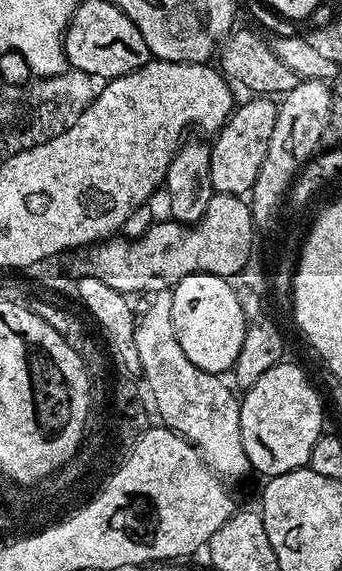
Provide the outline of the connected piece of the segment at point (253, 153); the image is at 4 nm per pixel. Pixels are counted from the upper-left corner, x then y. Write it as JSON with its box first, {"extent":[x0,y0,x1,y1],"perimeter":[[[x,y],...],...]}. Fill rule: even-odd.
{"extent":[210,95,278,197],"perimeter":[[[258,95],[247,105],[239,104],[228,120],[222,124],[210,145],[210,174],[215,193],[230,193],[233,197],[249,194],[256,183],[256,175],[260,175],[260,163],[264,163],[264,155],[268,151],[268,139],[272,139],[272,127],[276,127],[278,105],[269,96]]]}

